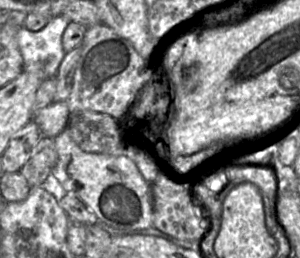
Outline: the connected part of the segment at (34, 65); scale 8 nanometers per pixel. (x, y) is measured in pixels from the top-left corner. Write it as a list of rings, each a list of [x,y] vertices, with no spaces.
[[[57,16],[51,18],[38,32],[32,32],[25,27],[18,30],[17,41],[25,70],[42,70],[45,78],[56,76],[66,55],[62,46],[62,35],[69,22],[66,17]]]

